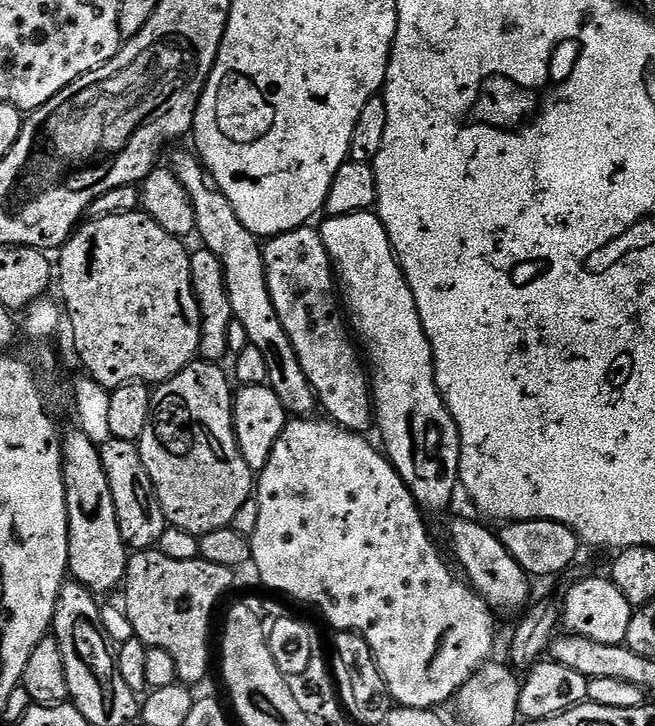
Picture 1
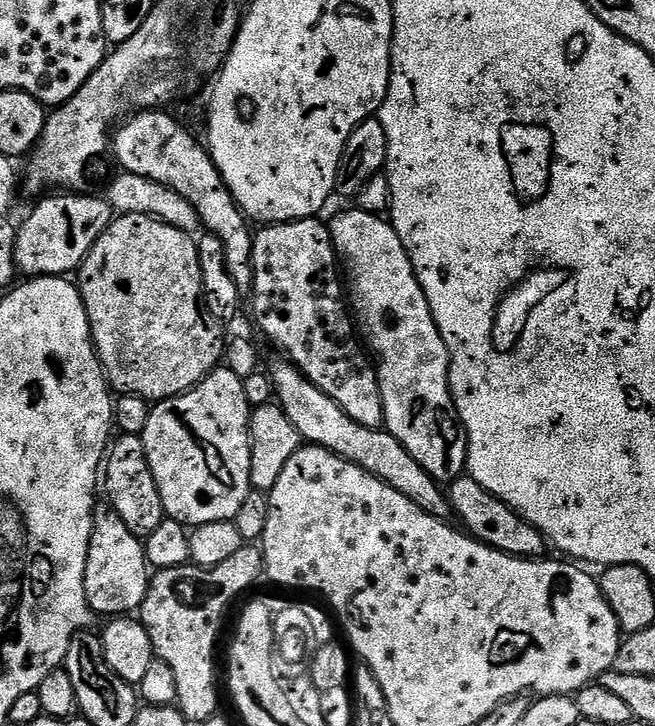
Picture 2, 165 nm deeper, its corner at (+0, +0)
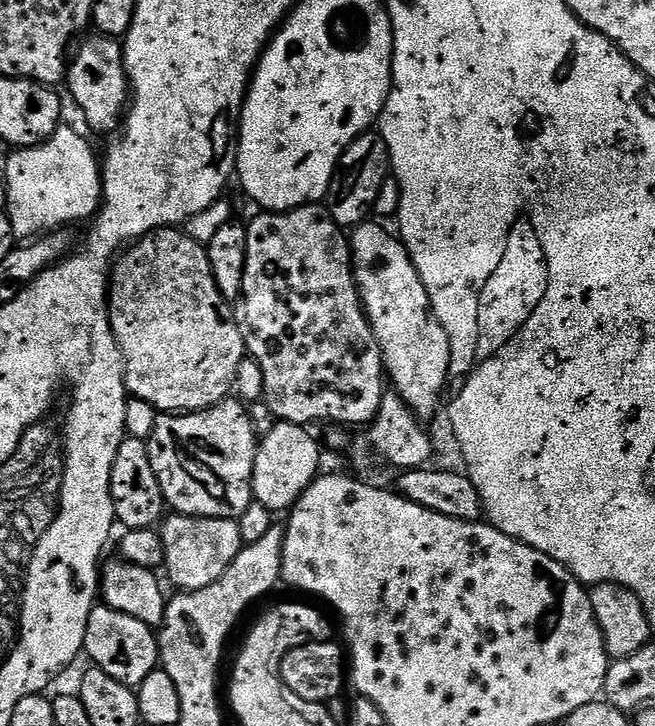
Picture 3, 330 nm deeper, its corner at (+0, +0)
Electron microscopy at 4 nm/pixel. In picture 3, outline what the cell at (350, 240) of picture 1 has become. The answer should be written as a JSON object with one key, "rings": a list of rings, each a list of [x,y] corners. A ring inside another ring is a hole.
{"rings":[[[365,222],[355,225],[350,232],[350,243],[352,245],[352,271],[356,277],[356,289],[360,291],[360,303],[364,305],[365,312],[368,313],[368,325],[372,328],[374,338],[380,347],[380,353],[384,359],[387,379],[396,387],[395,395],[403,400],[407,408],[412,409],[417,416],[427,418],[436,412],[436,407],[441,407],[442,393],[445,391],[448,382],[448,371],[450,370],[450,338],[446,338],[446,330],[442,330],[442,326],[438,322],[438,318],[434,314],[434,310],[430,306],[430,298],[426,294],[426,286],[422,286],[422,278],[418,278],[418,270],[414,270],[414,262],[408,257],[408,251],[404,249],[404,243],[400,241],[399,235],[387,232],[380,224],[372,224],[373,222]]]}

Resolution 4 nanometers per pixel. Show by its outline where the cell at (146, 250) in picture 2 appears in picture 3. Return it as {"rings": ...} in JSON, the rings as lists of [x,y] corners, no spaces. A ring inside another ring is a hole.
{"rings":[[[160,228],[148,236],[141,236],[115,261],[114,267],[111,269],[108,285],[108,317],[116,345],[119,346],[120,353],[124,355],[124,385],[128,387],[129,397],[142,402],[150,402],[150,406],[154,406],[157,413],[160,414],[200,412],[204,408],[213,408],[215,404],[229,399],[236,383],[238,362],[245,360],[246,349],[229,301],[224,300],[222,294],[218,294],[218,282],[214,282],[214,270],[210,270],[210,258],[205,245],[194,242],[183,231],[176,228]]]}

